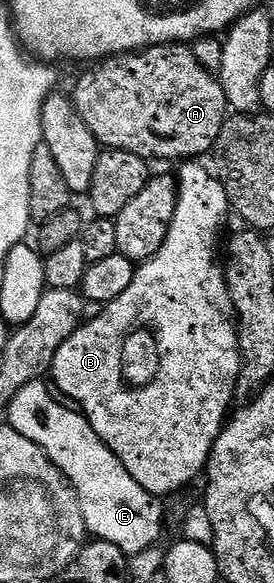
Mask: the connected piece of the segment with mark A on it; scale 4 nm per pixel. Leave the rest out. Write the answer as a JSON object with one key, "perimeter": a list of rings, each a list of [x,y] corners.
{"perimeter":[[[164,45],[161,47],[145,47],[138,53],[128,53],[117,55],[106,60],[105,65],[99,65],[96,71],[87,71],[75,83],[75,93],[73,92],[74,104],[79,113],[84,117],[86,125],[95,135],[96,140],[104,148],[117,151],[128,151],[134,155],[139,155],[148,161],[155,159],[179,159],[178,161],[195,161],[203,155],[219,139],[219,134],[223,131],[223,122],[227,119],[229,104],[227,94],[223,91],[223,84],[219,82],[214,74],[211,75],[199,64],[197,56],[191,52],[192,48],[187,45]]]}

